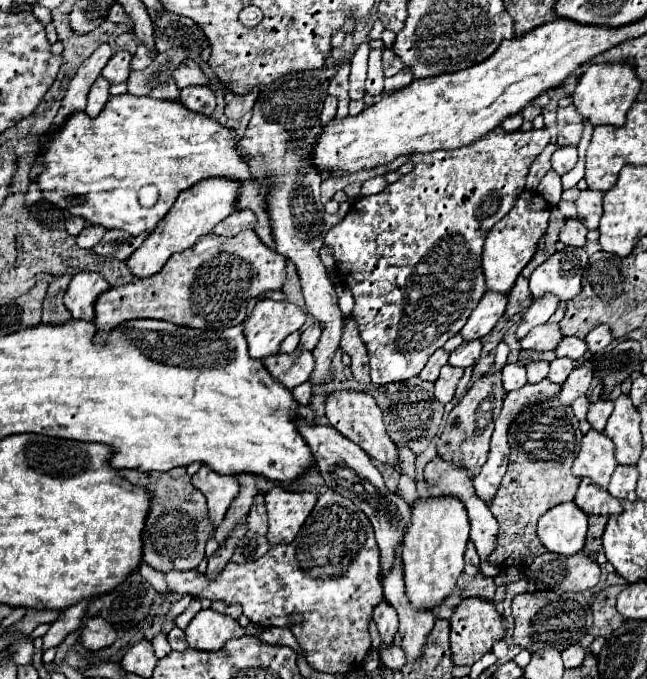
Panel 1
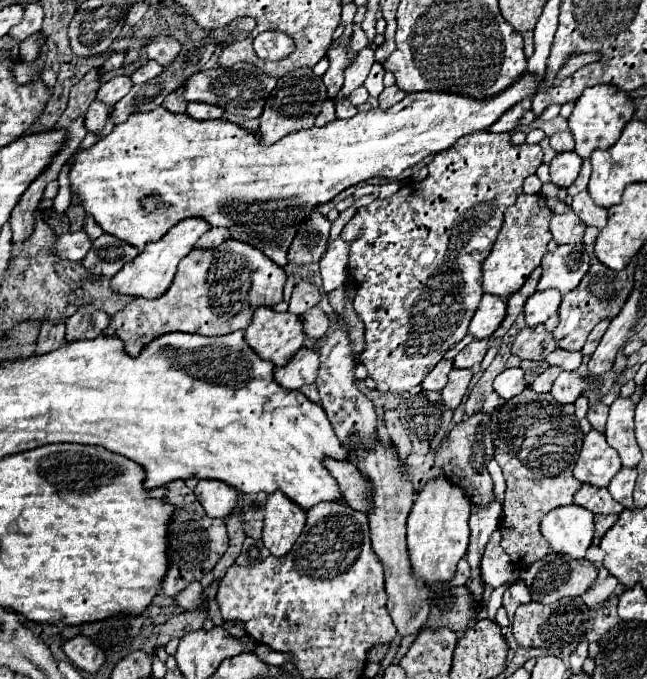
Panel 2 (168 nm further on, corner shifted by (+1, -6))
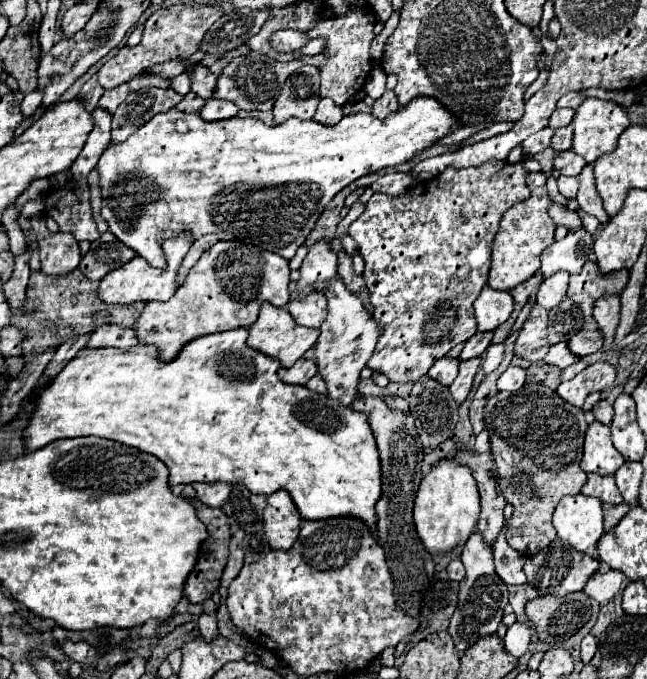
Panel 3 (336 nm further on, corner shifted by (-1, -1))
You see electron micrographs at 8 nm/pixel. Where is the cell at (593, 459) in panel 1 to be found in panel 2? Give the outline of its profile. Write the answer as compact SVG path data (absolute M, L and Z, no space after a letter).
M590 430L584 438L580 458L574 466L576 480L588 482L598 488L606 488L620 468L620 458L614 452L614 448L608 446L604 434L598 430Z

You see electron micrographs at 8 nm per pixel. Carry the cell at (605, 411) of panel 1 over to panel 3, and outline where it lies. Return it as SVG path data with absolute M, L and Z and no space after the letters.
M604 399L594 405L592 413L594 413L596 421L600 421L600 423L604 423L604 425L608 425L608 423L612 421L612 405L610 405L608 401L604 401Z

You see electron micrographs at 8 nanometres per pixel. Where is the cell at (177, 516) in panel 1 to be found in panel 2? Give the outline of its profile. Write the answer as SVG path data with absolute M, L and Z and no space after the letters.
M180 480L158 488L158 490L150 490L148 492L152 498L170 502L172 506L176 506L176 512L172 516L170 522L170 548L168 548L168 558L170 558L170 568L168 568L168 576L164 578L162 584L162 592L166 596L178 596L188 584L202 580L204 574L208 574L210 570L214 570L216 562L222 558L222 554L228 548L228 534L226 534L226 524L224 520L218 518L210 518L206 516L202 504L196 500L194 492Z

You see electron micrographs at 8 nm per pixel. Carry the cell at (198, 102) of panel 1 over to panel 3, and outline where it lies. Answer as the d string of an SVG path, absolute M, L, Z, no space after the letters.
M208 99L200 109L200 117L206 121L230 119L230 117L236 117L236 113L238 113L238 107L234 107L234 103L222 103L218 99Z

